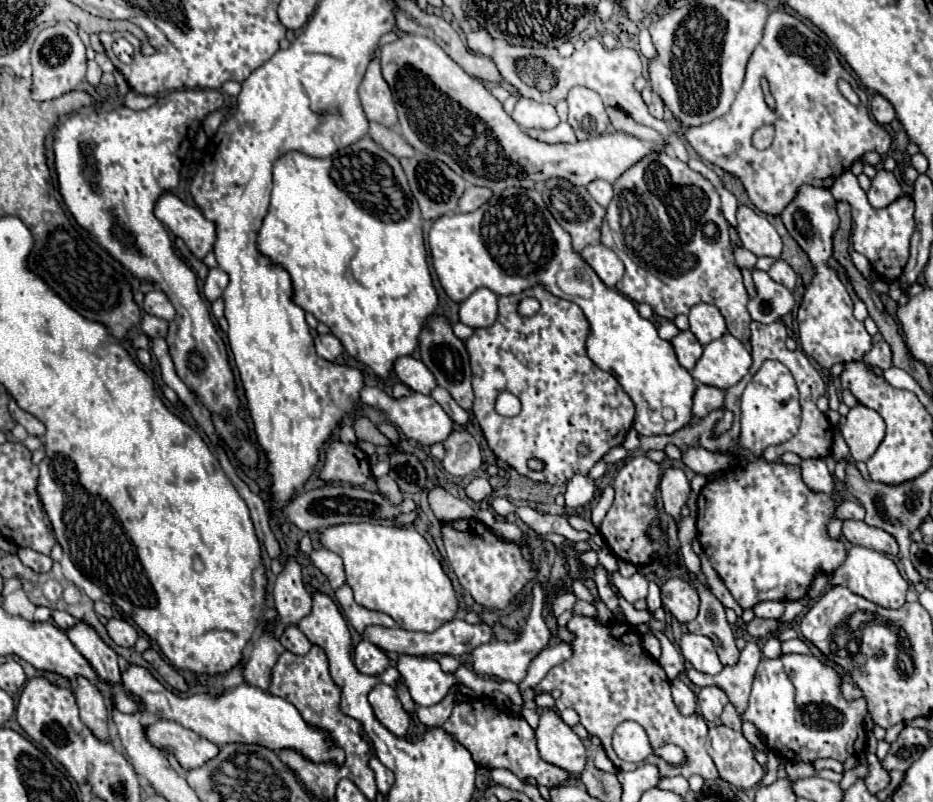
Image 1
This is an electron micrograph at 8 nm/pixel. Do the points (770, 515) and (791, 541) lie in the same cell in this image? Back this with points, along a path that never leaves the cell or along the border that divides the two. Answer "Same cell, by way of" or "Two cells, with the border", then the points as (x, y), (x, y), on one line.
Same cell, by way of (776, 531)

